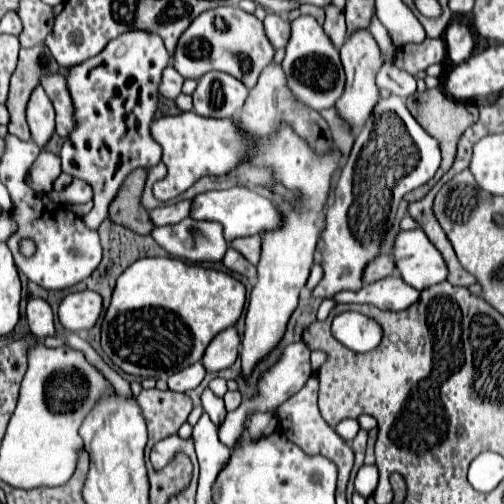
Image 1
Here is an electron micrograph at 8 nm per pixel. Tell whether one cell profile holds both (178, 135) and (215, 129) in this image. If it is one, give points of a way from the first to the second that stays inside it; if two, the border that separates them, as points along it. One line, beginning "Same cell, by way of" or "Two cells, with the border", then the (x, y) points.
Same cell, by way of (178, 132)

